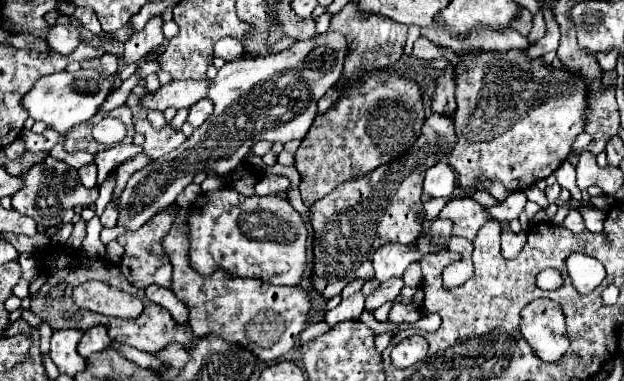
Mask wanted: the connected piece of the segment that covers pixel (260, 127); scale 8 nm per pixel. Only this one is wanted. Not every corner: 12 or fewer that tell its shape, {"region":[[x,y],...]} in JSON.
{"region":[[345,36],[227,62],[143,94],[147,112],[215,112],[129,178],[109,244],[227,176],[259,140],[301,140],[339,80]]}

